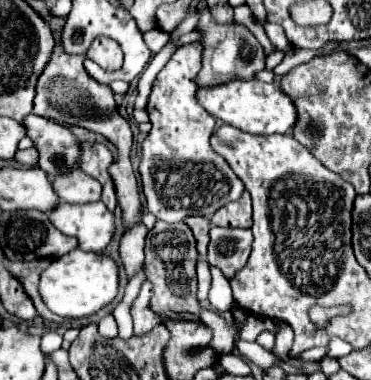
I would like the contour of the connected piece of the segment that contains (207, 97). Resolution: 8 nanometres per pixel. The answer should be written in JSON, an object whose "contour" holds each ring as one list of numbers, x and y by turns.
{"contour":[[256,78,234,80,222,86,208,86,208,88,198,86,196,98,198,104,204,106,208,114,250,134,286,134,292,130,296,122,296,108,292,100,278,86,260,82]]}

